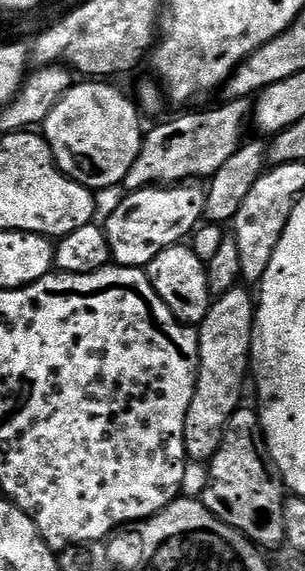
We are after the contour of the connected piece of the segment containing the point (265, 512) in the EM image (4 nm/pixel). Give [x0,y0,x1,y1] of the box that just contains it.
[203,406,287,549]

